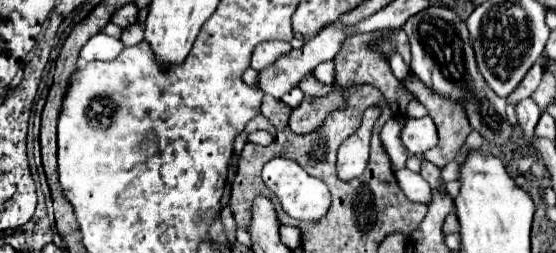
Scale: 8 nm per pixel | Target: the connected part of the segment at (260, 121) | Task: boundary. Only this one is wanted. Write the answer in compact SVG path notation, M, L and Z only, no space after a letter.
M259 114L259 116L255 116L255 118L251 118L251 120L247 122L245 132L255 132L255 130L267 130L267 132L271 132L271 134L275 136L275 128L273 128L273 124L271 124L263 114Z

